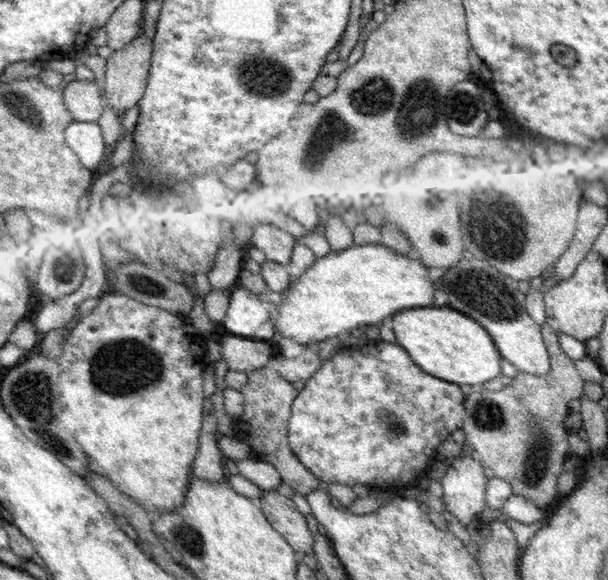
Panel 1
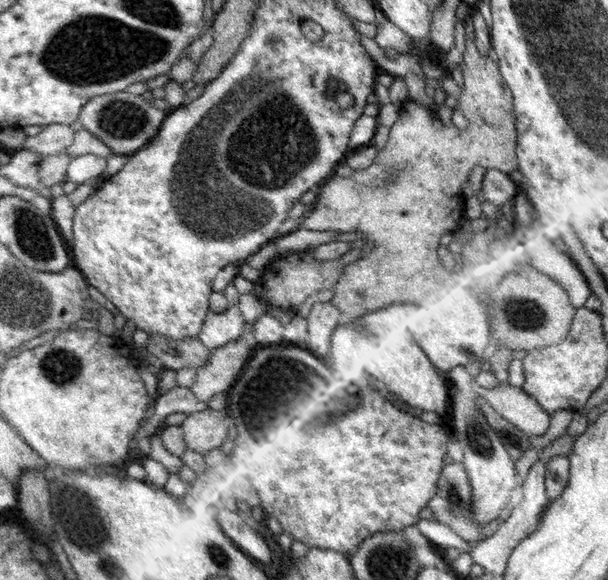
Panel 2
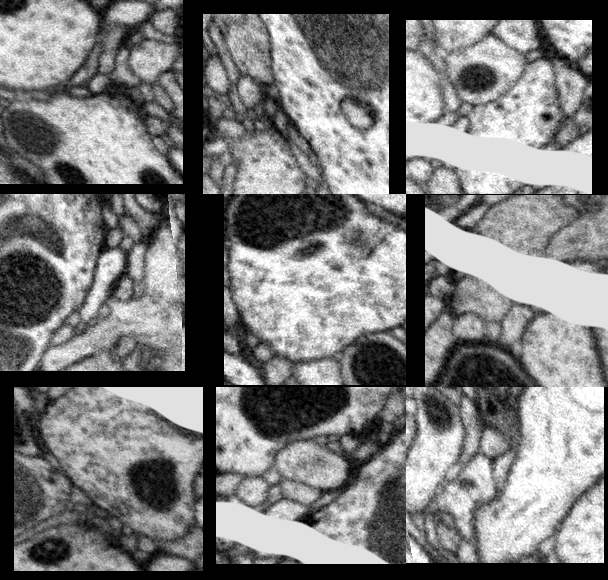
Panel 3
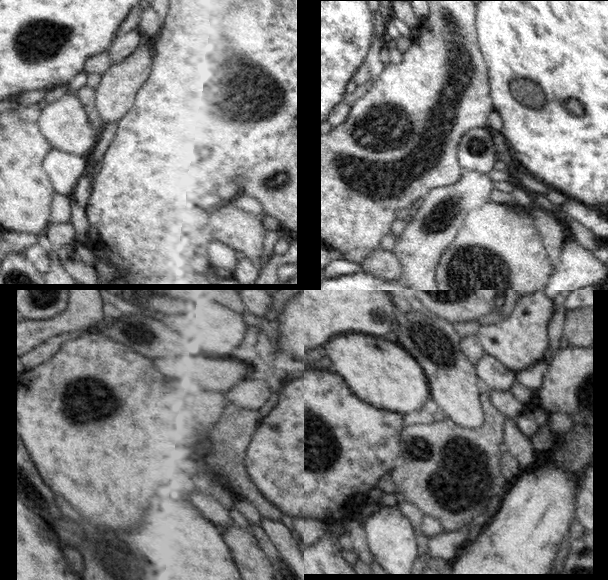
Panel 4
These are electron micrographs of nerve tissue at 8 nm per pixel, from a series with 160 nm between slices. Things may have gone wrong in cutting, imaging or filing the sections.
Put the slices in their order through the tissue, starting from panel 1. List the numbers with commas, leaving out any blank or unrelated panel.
1, 4, 2, 3

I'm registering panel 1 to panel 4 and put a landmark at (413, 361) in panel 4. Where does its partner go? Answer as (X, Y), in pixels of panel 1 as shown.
(475, 326)

